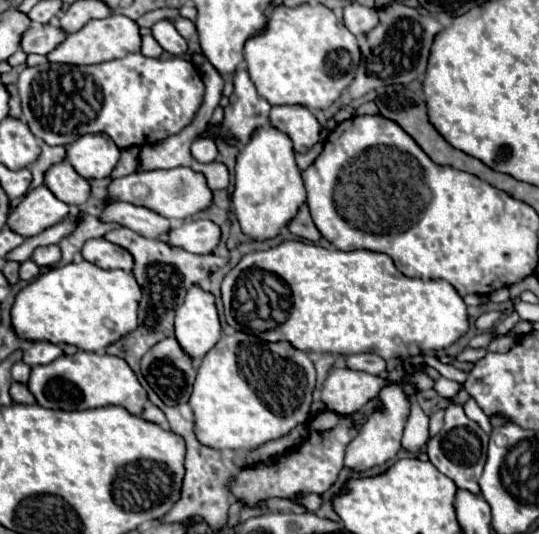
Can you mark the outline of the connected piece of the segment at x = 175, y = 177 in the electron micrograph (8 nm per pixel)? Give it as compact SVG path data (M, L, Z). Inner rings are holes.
M178 166L170 170L142 170L122 178L114 178L108 184L108 198L104 202L130 202L134 206L144 206L152 212L158 212L166 218L190 218L196 212L202 212L212 206L212 190L206 184L204 174Z

